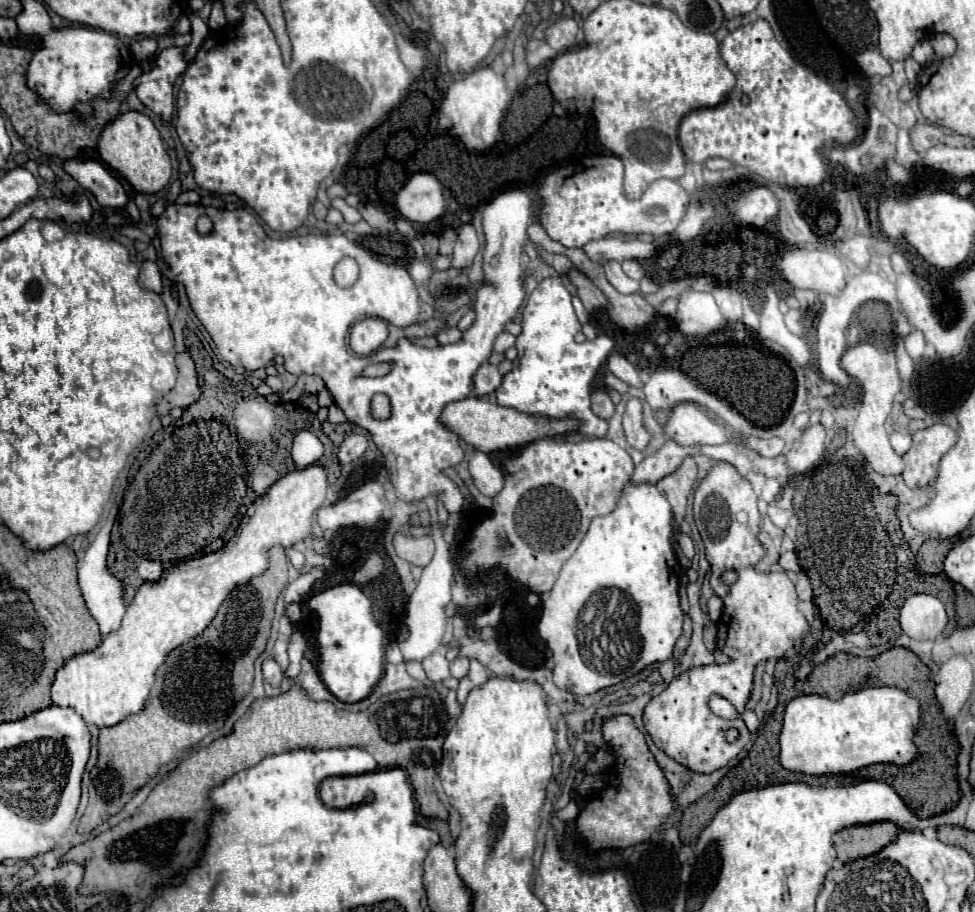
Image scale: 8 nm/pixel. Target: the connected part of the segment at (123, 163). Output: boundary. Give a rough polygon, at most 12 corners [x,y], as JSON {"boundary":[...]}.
{"boundary":[[126,111],[100,133],[102,161],[158,193],[172,165],[160,131]]}

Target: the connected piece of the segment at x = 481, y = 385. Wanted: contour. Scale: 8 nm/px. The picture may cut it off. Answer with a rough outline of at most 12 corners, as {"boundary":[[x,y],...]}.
{"boundary":[[484,363],[474,375],[474,393],[490,395],[500,387],[498,367]]}

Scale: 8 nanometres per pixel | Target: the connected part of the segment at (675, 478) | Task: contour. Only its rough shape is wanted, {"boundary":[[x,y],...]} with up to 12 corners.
{"boundary":[[696,463],[682,465],[660,479],[656,489],[672,505],[676,527],[684,519],[686,497],[696,483]]}

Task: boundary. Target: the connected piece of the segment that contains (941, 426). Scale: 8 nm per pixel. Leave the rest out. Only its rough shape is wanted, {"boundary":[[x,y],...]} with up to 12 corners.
{"boundary":[[936,423],[914,433],[904,459],[910,489],[930,485],[956,445],[956,431]]}

